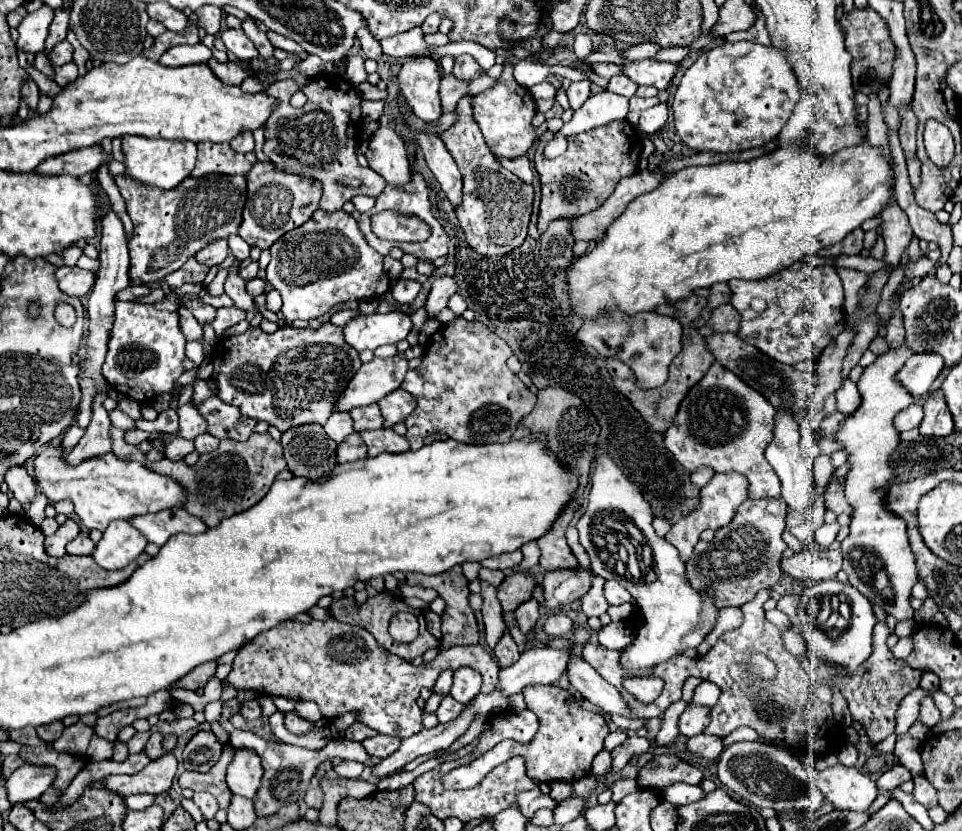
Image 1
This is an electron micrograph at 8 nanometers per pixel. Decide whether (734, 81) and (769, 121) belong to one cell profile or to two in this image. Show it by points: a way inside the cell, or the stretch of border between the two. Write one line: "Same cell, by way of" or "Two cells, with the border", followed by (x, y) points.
Same cell, by way of (746, 97)

